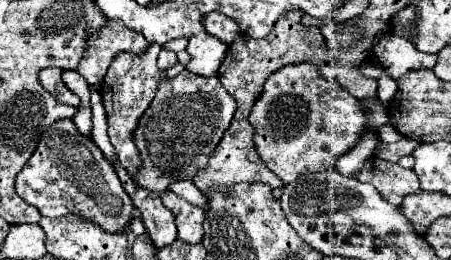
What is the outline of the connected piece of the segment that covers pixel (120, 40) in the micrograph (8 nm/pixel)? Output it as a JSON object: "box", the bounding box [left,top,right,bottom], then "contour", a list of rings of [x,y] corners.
{"box":[76,19,148,85],"contour":[[[106,19],[106,25],[86,39],[86,51],[76,71],[88,85],[100,85],[100,79],[118,53],[126,51],[132,55],[144,55],[146,49],[148,41],[142,33],[128,29],[120,19]]]}

